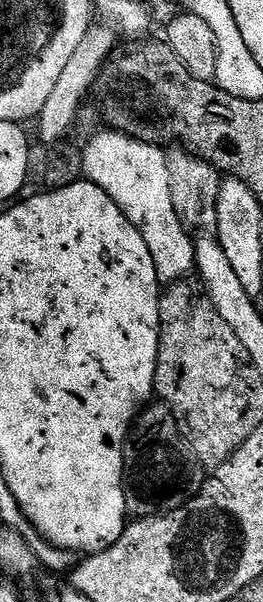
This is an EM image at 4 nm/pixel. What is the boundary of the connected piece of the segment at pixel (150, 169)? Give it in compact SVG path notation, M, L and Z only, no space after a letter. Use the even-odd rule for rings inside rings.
M105 129L102 135L95 136L83 147L84 178L99 185L99 189L103 189L103 193L123 209L127 221L143 233L143 241L147 241L147 249L151 249L151 257L155 261L158 280L165 285L182 282L195 271L194 240L181 226L181 219L175 213L164 162L153 163L149 155L133 155L133 147L135 141L131 137Z

